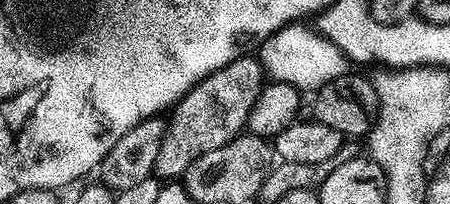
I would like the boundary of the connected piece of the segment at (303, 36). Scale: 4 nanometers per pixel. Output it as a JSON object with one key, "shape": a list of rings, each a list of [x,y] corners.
{"shape":[[[294,23],[286,25],[278,33],[270,35],[266,41],[259,46],[260,68],[266,78],[274,82],[291,85],[298,91],[316,91],[328,81],[335,81],[346,76],[346,58],[341,48],[333,45],[327,38],[321,36],[320,32],[304,29],[304,24]]]}

